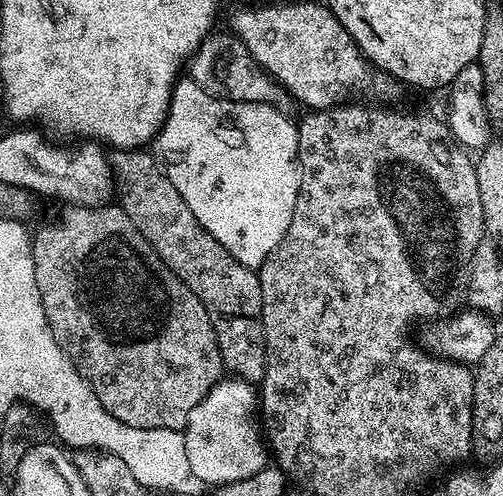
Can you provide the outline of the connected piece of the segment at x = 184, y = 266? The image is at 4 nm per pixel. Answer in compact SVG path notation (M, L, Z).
M115 149L107 155L118 206L123 208L129 221L133 221L141 237L149 241L157 257L161 257L168 269L199 296L214 327L221 325L225 317L231 317L231 321L239 319L241 325L243 315L263 317L263 298L258 274L250 267L242 267L204 227L199 226L189 205L185 205L181 193L177 193L168 172L160 166L156 156L148 151Z

